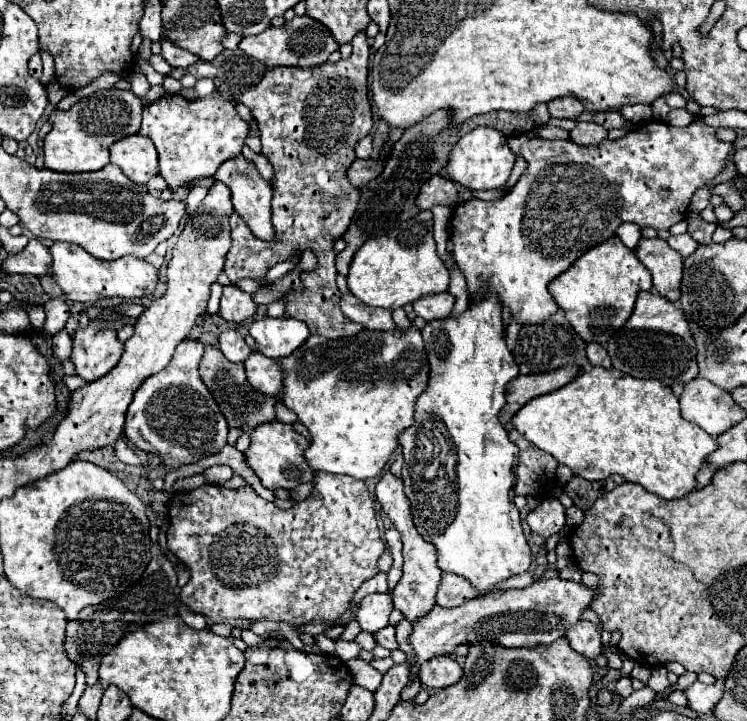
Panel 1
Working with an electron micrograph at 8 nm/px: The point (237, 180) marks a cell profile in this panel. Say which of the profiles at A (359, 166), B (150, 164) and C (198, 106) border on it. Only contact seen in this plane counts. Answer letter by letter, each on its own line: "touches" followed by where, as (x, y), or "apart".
A: apart
B: apart
C: touches (223, 162)

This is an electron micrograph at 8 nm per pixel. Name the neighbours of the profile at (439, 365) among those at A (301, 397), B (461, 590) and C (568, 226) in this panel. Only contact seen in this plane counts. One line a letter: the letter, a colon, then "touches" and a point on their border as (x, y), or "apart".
A: touches (421, 393)
B: touches (464, 578)
C: touches (487, 293)

